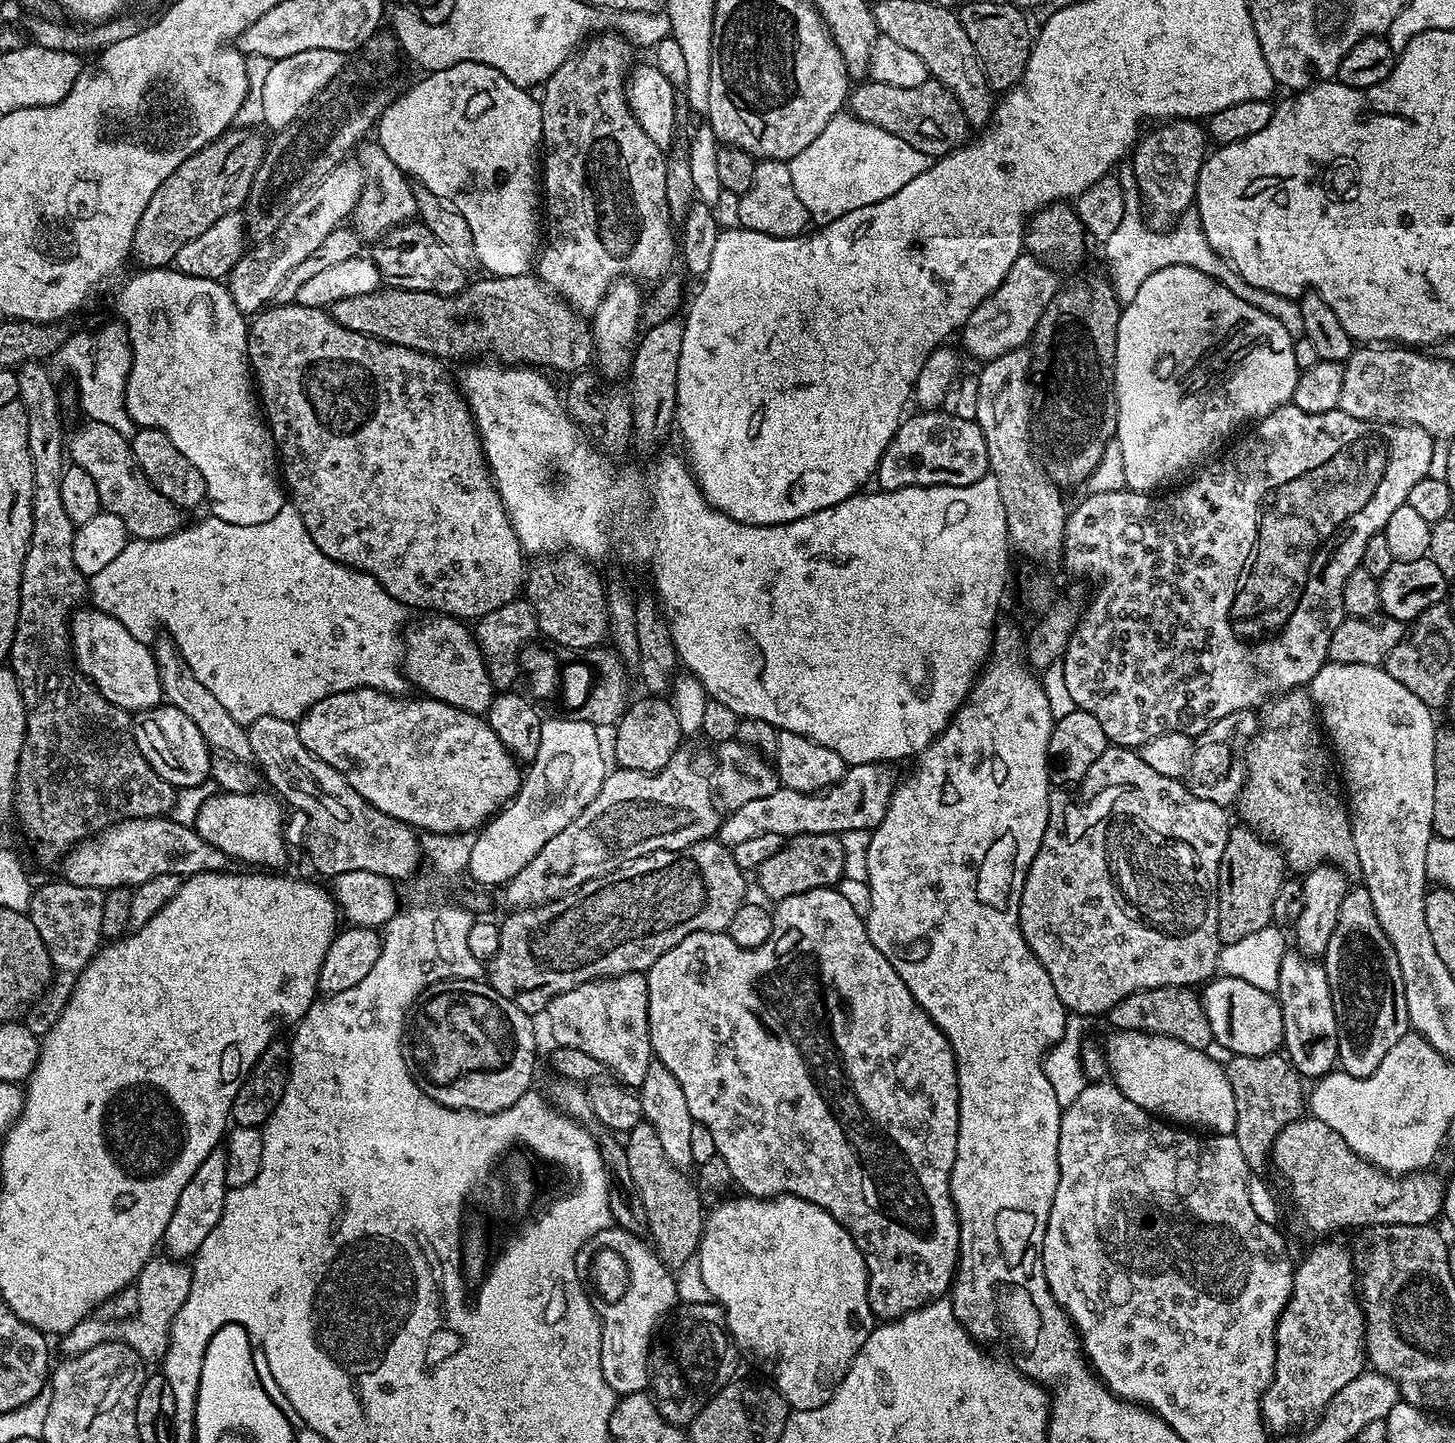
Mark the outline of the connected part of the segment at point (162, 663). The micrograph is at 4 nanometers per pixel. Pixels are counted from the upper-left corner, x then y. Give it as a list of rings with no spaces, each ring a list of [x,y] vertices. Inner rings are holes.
[[[157,639],[152,648],[152,657],[155,658],[158,666],[163,699],[173,704],[178,710],[182,710],[182,714],[186,714],[186,718],[190,718],[190,722],[194,722],[194,726],[202,730],[202,738],[208,743],[213,753],[221,757],[231,757],[233,760],[251,761],[253,754],[250,750],[247,727],[234,718],[230,718],[230,710],[226,710],[226,706],[222,706],[222,702],[218,702],[218,698],[214,698],[214,694],[210,694],[210,690],[206,690],[206,686],[202,686],[202,682],[194,678],[188,661],[182,658],[182,654],[176,649],[171,639],[163,639]]]

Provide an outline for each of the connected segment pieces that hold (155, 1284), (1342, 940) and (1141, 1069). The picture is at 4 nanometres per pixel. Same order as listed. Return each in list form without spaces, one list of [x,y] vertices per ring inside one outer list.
[[[164,1254],[153,1255],[146,1262],[146,1266],[140,1271],[135,1281],[136,1288],[136,1316],[129,1320],[120,1320],[117,1324],[111,1324],[108,1320],[96,1320],[89,1318],[78,1322],[70,1331],[63,1333],[60,1348],[65,1357],[76,1356],[80,1352],[90,1350],[99,1344],[105,1344],[108,1340],[119,1340],[122,1344],[129,1346],[140,1355],[145,1362],[163,1361],[168,1349],[168,1339],[172,1329],[172,1319],[182,1308],[182,1302],[190,1294],[190,1282],[192,1281],[192,1269],[187,1263],[175,1258],[169,1258]]]
[[[1363,886],[1349,887],[1346,898],[1342,898],[1338,923],[1330,934],[1322,963],[1338,1022],[1339,1067],[1353,1078],[1366,1078],[1382,1066],[1382,1058],[1390,1054],[1398,1038],[1407,1034],[1410,1025],[1398,954],[1394,954]]]
[[[1153,1032],[1111,1033],[1108,1044],[1103,1045],[1104,1057],[1108,1060],[1111,1083],[1117,1090],[1126,1094],[1134,1106],[1151,1112],[1176,1126],[1187,1126],[1192,1130],[1203,1130],[1208,1134],[1232,1134],[1236,1131],[1236,1111],[1234,1110],[1234,1090],[1230,1090],[1228,1073],[1216,1060],[1208,1057],[1203,1048],[1186,1046],[1169,1036],[1159,1036]]]

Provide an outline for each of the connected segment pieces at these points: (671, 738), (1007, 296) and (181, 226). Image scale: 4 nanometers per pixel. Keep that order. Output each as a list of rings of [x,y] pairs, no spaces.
[[[664,698],[633,699],[624,710],[624,716],[615,725],[616,741],[612,752],[616,755],[616,764],[626,770],[639,772],[657,772],[666,766],[666,762],[681,747],[682,733],[676,712],[671,703]]]
[[[1020,255],[1014,266],[1010,266],[1010,274],[1002,278],[998,290],[991,292],[964,323],[963,351],[968,351],[979,362],[987,362],[1015,348],[1025,347],[1031,341],[1033,330],[1038,326],[1038,318],[1042,318],[1046,306],[1050,306],[1050,302],[1062,287],[1062,281],[1056,275],[1057,269],[1045,264],[1039,256]]]
[[[252,126],[229,128],[218,139],[211,140],[202,150],[186,158],[186,162],[154,190],[134,230],[131,259],[137,260],[141,269],[169,267],[186,242],[194,242],[198,234],[206,234],[218,218],[243,209],[266,147],[265,137],[256,132],[259,131]]]

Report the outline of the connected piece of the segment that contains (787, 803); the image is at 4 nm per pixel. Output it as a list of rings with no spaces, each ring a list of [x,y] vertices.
[[[860,763],[851,765],[838,783],[816,793],[780,787],[757,801],[731,809],[721,821],[716,839],[732,847],[760,834],[778,834],[785,838],[802,833],[834,833],[842,835],[858,829],[871,832],[881,824],[888,809],[893,789],[898,783],[891,763]]]

